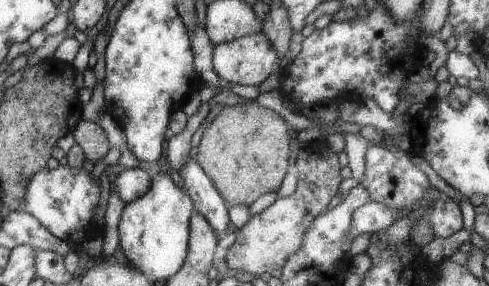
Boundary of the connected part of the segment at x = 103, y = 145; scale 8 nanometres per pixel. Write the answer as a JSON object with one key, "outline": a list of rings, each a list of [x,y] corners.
{"outline":[[[81,119],[71,134],[76,145],[81,148],[85,161],[94,163],[102,159],[110,150],[106,134],[97,123],[86,122]]]}

